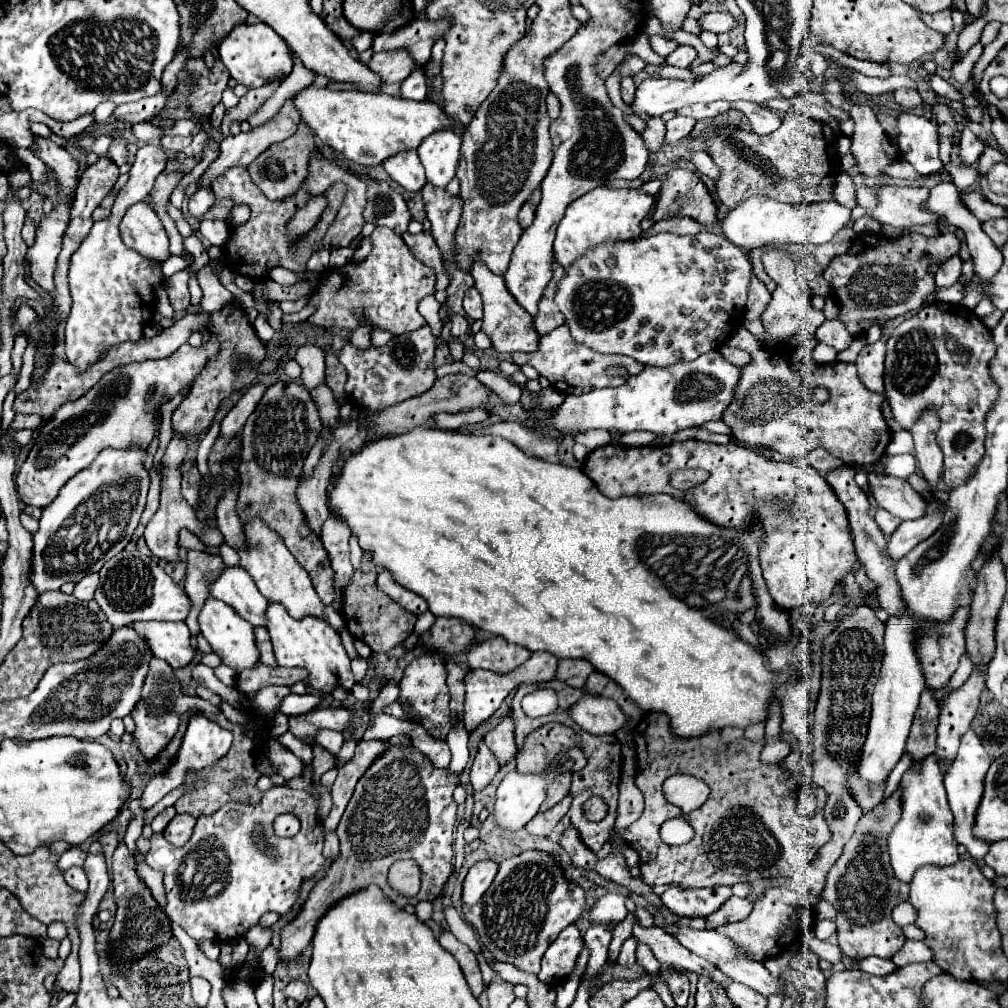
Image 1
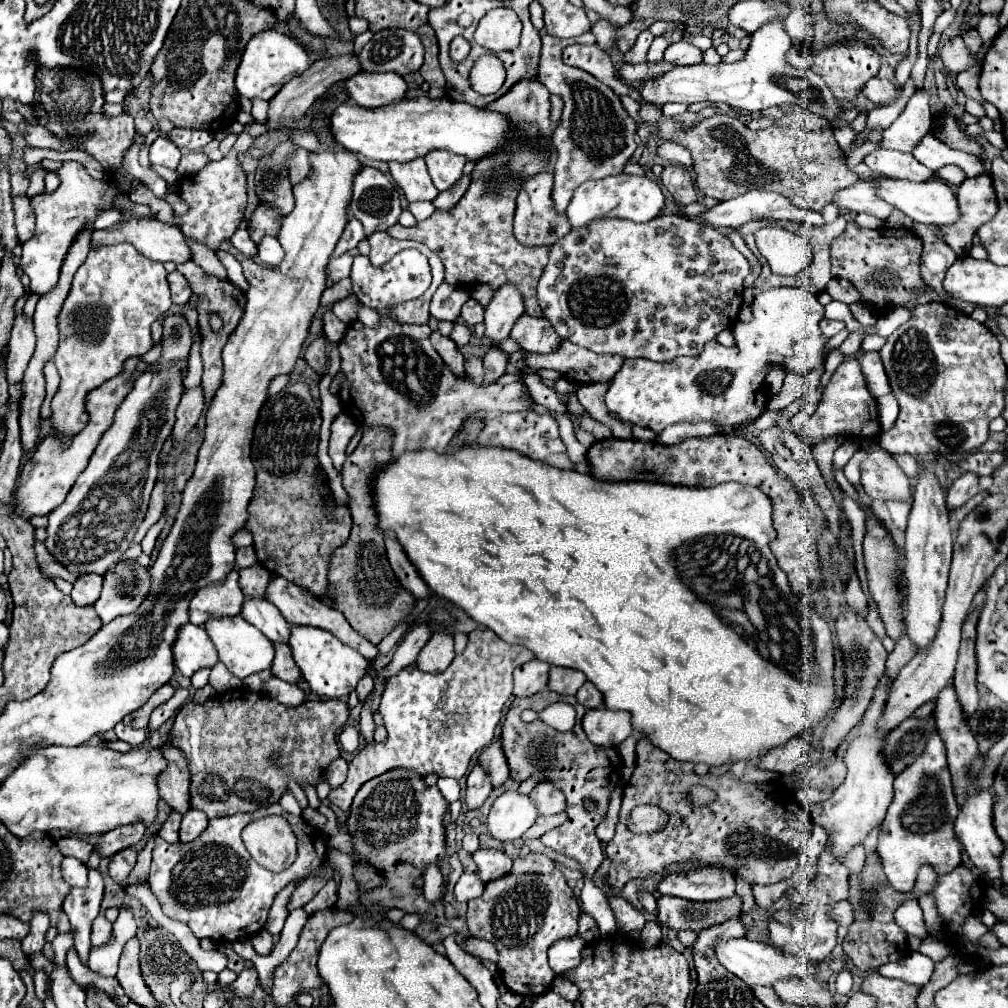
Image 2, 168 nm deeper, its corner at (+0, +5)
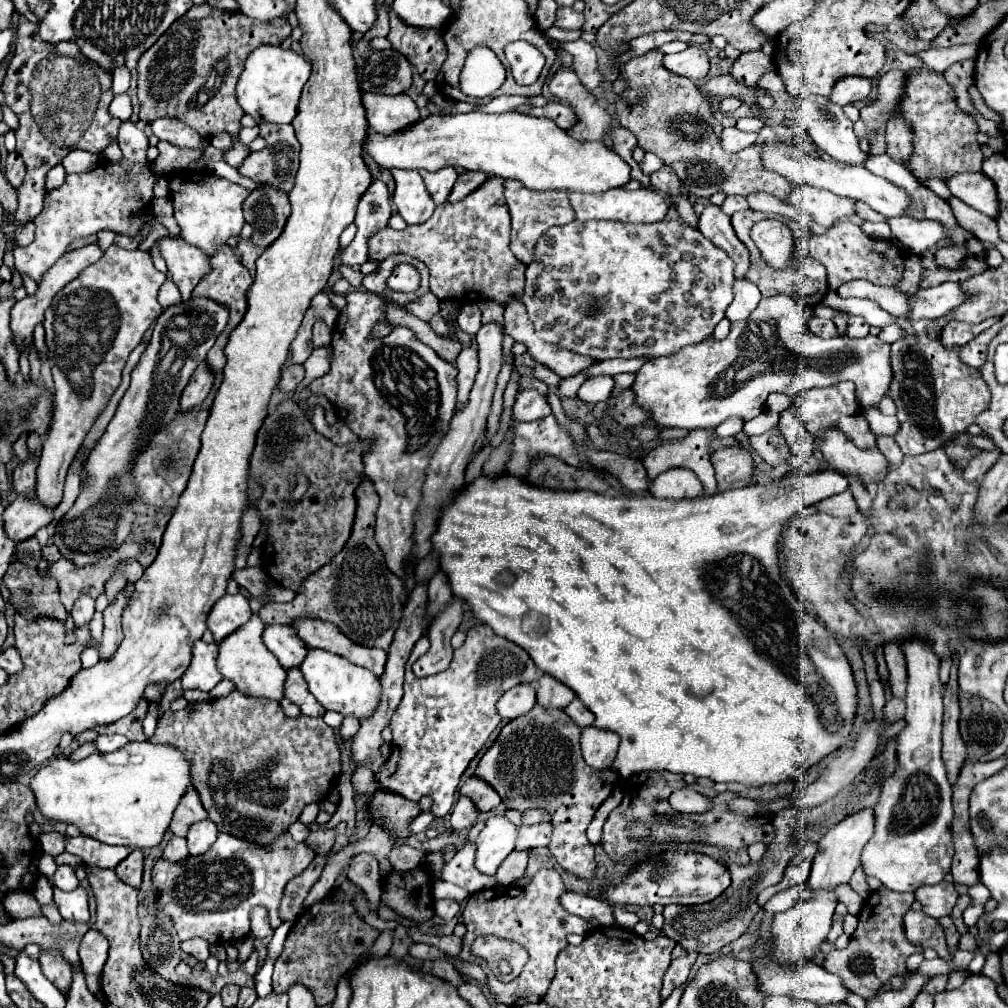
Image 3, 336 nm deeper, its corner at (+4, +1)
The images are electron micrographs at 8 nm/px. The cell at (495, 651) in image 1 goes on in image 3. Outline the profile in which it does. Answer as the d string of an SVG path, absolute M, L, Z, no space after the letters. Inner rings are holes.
M476 624L468 630L466 640L460 648L454 650L450 666L434 676L428 678L416 678L410 670L410 664L428 651L428 637L422 636L416 642L408 666L406 666L406 676L404 676L404 696L390 720L390 730L392 730L392 756L390 762L384 764L380 770L380 776L374 776L376 788L386 788L390 792L396 792L412 802L420 802L422 796L432 798L432 808L430 812L438 818L446 816L450 808L454 806L454 794L460 784L460 776L468 768L470 760L478 754L478 750L486 744L488 736L492 730L500 724L500 716L496 716L496 700L510 688L518 684L532 684L536 682L542 672L536 668L532 658L522 650L518 644L498 636L488 624Z

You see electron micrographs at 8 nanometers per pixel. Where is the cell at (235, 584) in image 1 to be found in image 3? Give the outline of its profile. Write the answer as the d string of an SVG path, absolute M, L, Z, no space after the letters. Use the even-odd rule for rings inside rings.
M266 626L264 644L278 658L282 668L298 668L306 658L306 644L292 626Z

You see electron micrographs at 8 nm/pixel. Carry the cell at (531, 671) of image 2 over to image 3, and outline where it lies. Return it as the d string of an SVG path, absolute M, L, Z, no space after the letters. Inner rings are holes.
M520 684L508 690L498 702L496 710L504 720L514 720L524 716L536 704L536 692L530 684Z

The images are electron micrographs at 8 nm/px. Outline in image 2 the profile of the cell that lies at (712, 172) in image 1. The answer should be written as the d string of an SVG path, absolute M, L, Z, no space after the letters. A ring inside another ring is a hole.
M662 142L662 144L658 144L658 156L662 156L664 160L668 160L672 164L692 168L692 152L688 152L688 148L684 148L682 144Z

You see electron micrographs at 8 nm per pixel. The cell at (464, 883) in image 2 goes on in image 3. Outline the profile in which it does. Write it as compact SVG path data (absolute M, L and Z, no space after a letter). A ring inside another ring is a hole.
M436 900L434 902L434 914L442 920L452 920L458 914L460 906L454 900Z

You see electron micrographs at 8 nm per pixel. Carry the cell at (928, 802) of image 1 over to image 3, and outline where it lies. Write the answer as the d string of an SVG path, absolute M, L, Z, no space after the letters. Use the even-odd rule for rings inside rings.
M906 640L908 648L904 650L904 656L906 656L906 666L908 666L908 694L906 694L906 726L904 730L896 736L896 760L898 760L898 766L896 766L896 772L892 776L888 776L882 784L882 790L880 790L880 800L876 802L874 806L874 836L868 840L868 844L864 846L862 850L862 870L866 876L874 876L878 878L886 888L890 890L896 890L896 892L916 892L920 886L926 886L926 884L938 884L948 872L950 872L950 864L952 864L952 830L950 830L950 824L952 824L952 818L954 818L954 812L952 812L952 802L950 802L950 796L952 796L952 786L948 784L948 778L946 778L946 768L944 768L944 762L942 762L942 756L940 756L940 748L942 748L942 692L944 692L944 686L940 684L938 680L938 658L936 654L932 652L932 648L924 642L924 640Z

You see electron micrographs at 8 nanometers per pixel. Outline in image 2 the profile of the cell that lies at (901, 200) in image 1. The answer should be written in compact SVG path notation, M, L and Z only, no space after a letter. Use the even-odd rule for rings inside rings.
M858 180L858 184L840 190L834 196L834 202L840 208L846 208L850 212L856 212L856 214L866 212L866 214L886 220L892 214L892 206L884 202L876 190L878 186L872 184L872 180Z

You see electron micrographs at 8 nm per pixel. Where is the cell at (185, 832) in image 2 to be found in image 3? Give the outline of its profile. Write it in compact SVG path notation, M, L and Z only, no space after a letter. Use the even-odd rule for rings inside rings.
M202 820L192 824L190 832L188 832L188 848L192 856L202 856L204 852L208 852L208 848L212 846L212 842L218 838L218 828L212 820Z

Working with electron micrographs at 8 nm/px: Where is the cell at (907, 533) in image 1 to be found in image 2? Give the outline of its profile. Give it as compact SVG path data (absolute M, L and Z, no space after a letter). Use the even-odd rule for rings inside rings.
M962 474L960 478L954 480L954 484L946 492L946 510L964 506L976 494L978 494L978 476Z

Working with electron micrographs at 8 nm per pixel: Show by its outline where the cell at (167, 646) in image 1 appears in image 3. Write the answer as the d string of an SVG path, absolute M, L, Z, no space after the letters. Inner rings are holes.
M198 640L194 644L192 664L182 676L182 688L210 692L222 680L222 674L216 668L216 658L218 658L218 644L216 642L206 644L204 640Z

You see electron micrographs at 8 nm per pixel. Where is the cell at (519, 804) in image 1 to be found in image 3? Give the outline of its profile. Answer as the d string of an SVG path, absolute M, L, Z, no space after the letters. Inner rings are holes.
M500 814L486 822L486 828L476 840L476 860L474 866L486 876L494 876L504 858L514 850L518 828L512 828L510 820Z

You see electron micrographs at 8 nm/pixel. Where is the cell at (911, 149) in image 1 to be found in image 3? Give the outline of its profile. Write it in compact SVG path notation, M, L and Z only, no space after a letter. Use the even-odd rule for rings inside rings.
M982 172L950 176L946 180L946 186L950 188L952 196L960 198L964 204L984 212L990 218L998 216L996 186Z

